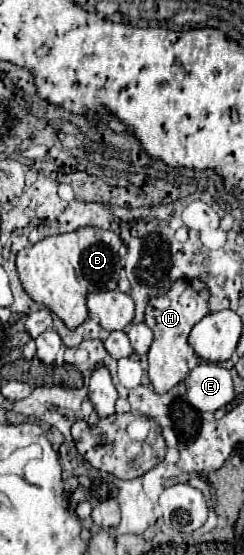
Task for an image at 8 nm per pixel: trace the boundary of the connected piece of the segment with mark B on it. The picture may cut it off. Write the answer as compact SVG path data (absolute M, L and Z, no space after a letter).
M80 228L78 232L68 232L60 236L48 236L30 248L24 248L18 252L16 266L20 274L20 282L26 290L26 294L36 302L52 310L70 330L78 328L88 318L86 308L86 296L88 292L106 292L106 290L118 290L118 276L120 276L120 256L118 250L122 246L122 240L118 234L102 228Z

